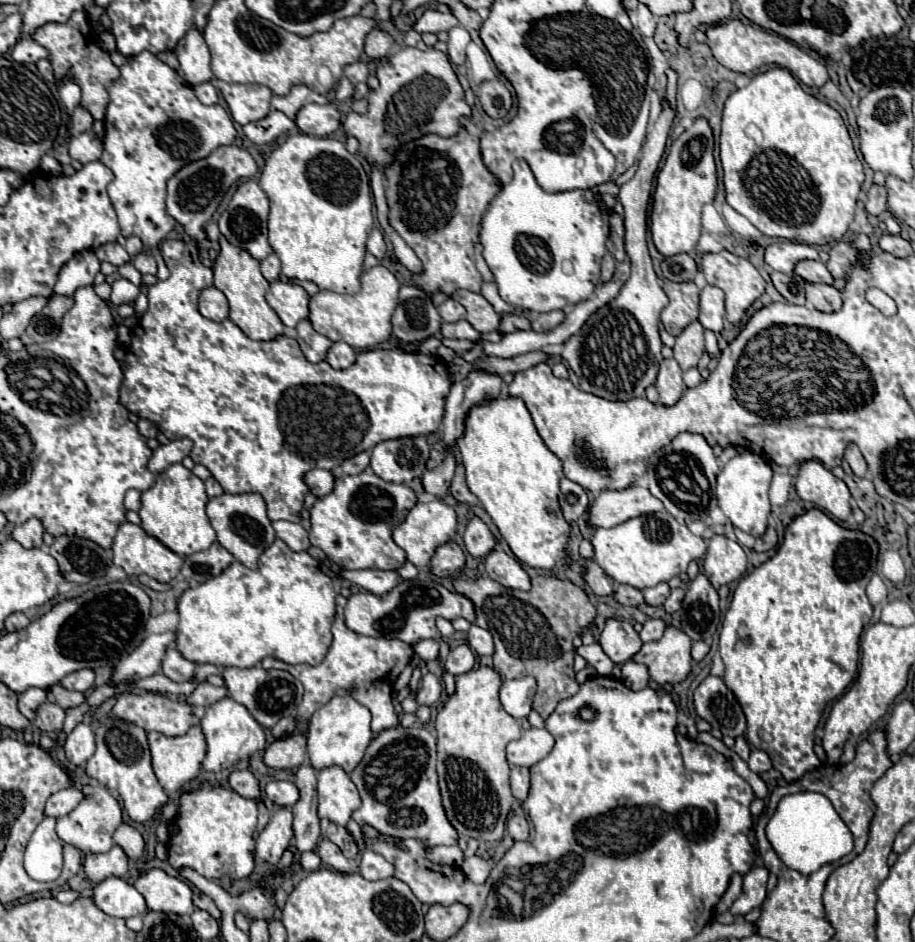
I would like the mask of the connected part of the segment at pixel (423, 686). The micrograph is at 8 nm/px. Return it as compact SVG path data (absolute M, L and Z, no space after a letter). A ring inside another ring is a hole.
M426 674L422 676L422 682L418 686L418 692L416 692L416 700L418 704L426 704L426 706L432 706L442 694L442 680L434 674Z

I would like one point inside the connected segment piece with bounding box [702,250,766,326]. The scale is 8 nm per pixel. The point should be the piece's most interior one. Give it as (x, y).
(742, 285)

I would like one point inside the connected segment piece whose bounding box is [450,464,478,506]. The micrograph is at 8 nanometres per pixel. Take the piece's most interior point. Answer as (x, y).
(458, 489)

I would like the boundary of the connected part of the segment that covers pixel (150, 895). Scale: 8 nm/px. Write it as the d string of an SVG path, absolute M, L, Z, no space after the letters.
M152 868L134 882L134 888L144 896L146 906L156 912L172 912L178 916L190 916L196 908L192 904L190 886L176 876L166 874L160 868Z

